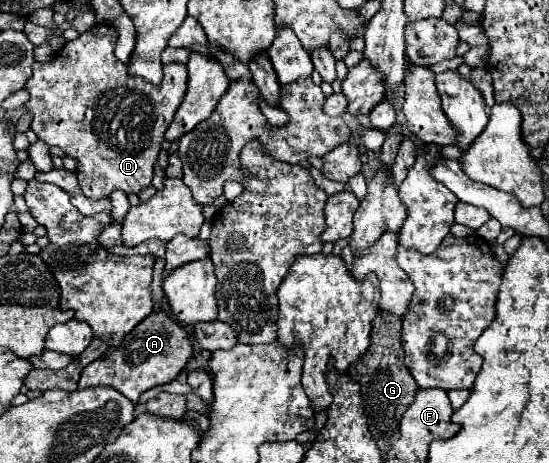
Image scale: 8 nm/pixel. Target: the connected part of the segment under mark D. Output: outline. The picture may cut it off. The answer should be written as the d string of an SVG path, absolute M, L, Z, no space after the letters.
M97 23L77 39L65 43L65 47L53 57L51 63L33 63L33 77L25 85L25 89L31 93L31 99L25 103L25 107L33 113L31 129L47 145L59 145L69 157L79 159L77 177L87 199L107 197L115 189L125 193L139 193L143 187L151 185L163 135L187 91L185 63L165 65L163 81L159 85L145 83L145 79L127 75L127 65L113 55L115 41L115 27Z

